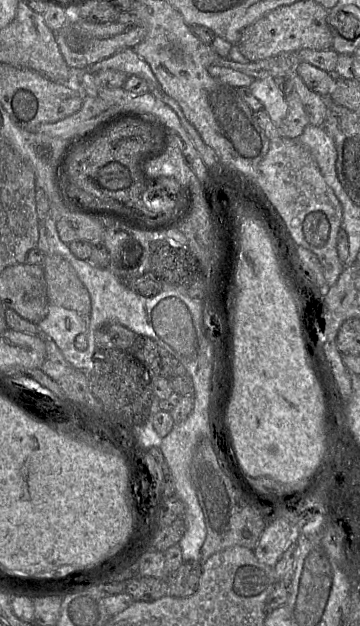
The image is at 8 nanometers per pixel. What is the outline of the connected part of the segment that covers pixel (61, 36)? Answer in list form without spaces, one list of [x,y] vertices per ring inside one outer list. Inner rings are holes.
[[[74,16],[59,30],[52,31],[67,66],[72,69],[89,69],[103,59],[134,48],[146,36],[145,28],[135,25],[122,34],[98,39],[85,31]]]

